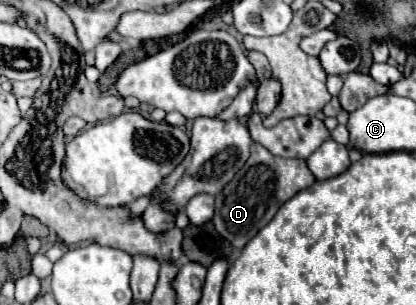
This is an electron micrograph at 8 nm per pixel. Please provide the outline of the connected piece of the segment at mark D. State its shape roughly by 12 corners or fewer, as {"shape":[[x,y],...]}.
{"shape":[[253,142],[217,196],[215,230],[241,250],[315,176]]}

